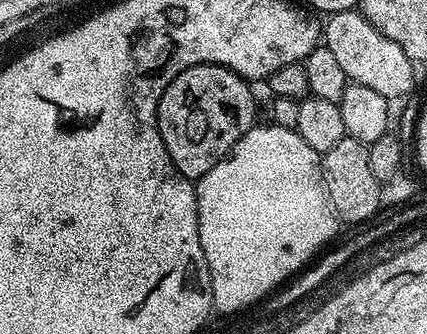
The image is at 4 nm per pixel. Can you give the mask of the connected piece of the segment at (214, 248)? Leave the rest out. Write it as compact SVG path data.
M261 125L248 130L231 148L229 155L219 160L219 164L204 174L195 186L199 231L213 269L217 302L227 308L257 298L273 282L305 261L309 252L333 233L333 218L319 189L322 155L315 153L296 130Z

